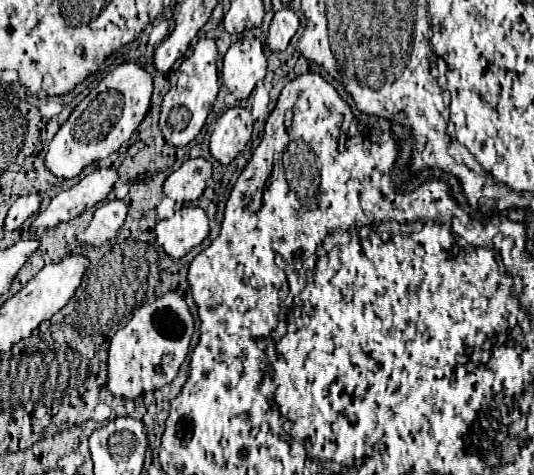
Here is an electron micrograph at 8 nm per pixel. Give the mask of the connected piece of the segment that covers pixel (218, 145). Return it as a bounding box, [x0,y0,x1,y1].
[210,107,252,165]

